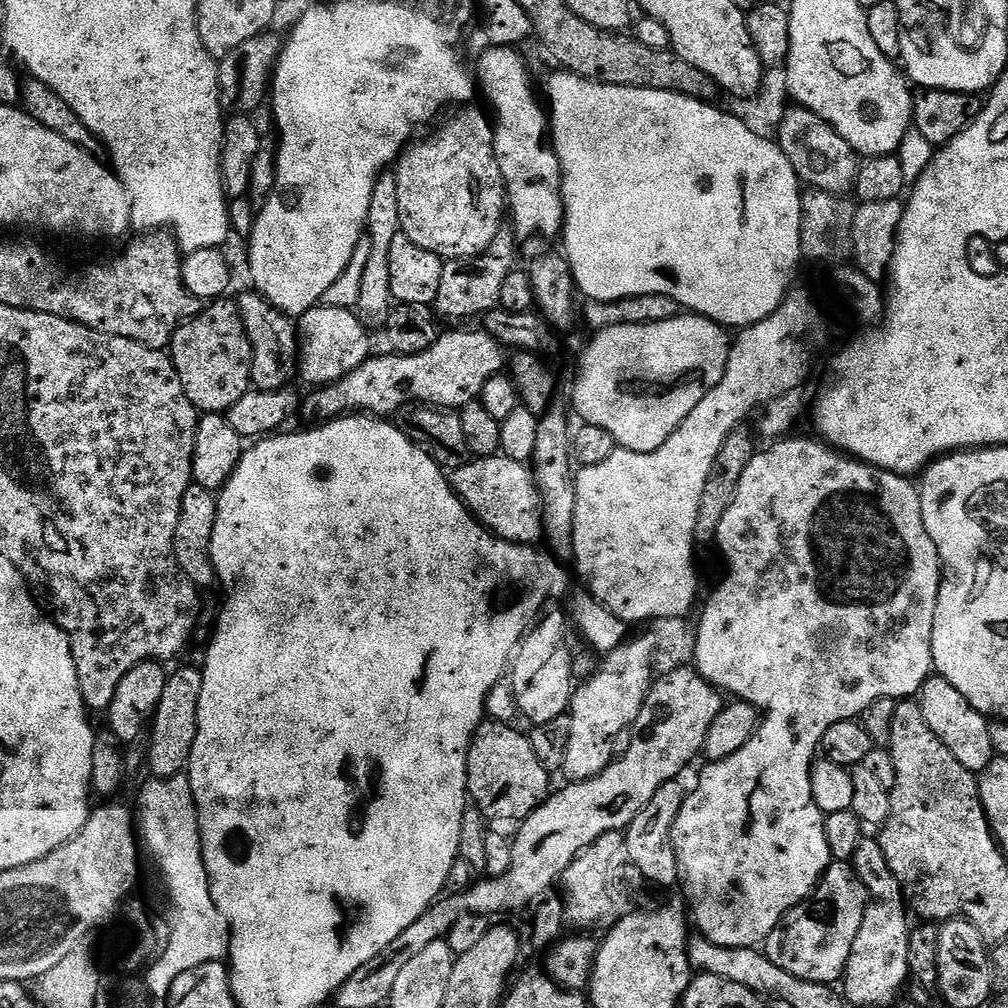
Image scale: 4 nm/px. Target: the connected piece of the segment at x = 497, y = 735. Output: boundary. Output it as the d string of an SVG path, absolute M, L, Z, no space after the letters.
M485 719L472 735L468 751L468 795L485 821L525 820L550 795L550 773L538 762L534 746L527 735L503 720Z

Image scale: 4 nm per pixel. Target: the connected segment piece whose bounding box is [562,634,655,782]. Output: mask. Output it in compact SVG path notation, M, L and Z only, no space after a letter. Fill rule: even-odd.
M644 634L641 640L628 638L623 644L620 644L613 652L607 653L604 660L599 661L598 667L592 675L583 681L584 684L575 689L572 693L572 707L570 715L570 746L566 746L566 762L564 763L563 775L568 775L569 781L589 780L595 776L600 776L602 770L611 764L614 759L614 753L617 751L616 739L620 735L627 733L635 724L642 706L646 702L648 692L652 689L654 683L654 669L652 664L652 652L655 650L655 639L649 634Z

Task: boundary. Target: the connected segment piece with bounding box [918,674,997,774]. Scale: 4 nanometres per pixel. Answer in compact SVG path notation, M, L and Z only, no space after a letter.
M933 674L928 677L918 693L918 703L926 718L926 726L930 726L934 734L938 734L938 738L948 747L950 754L954 754L954 758L958 758L958 762L962 762L966 770L979 774L997 759L994 742L990 740L989 717L970 706L970 702L966 702L966 698L962 698L962 694L958 694L958 690L954 690L954 686L950 686L950 682L946 682L944 676Z

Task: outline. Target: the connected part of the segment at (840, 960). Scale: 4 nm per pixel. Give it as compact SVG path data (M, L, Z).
M851 863L829 864L816 891L797 908L793 908L783 921L779 933L782 967L803 980L835 985L835 980L837 983L844 975L854 938L858 938L858 930L869 903L868 889L858 878Z

